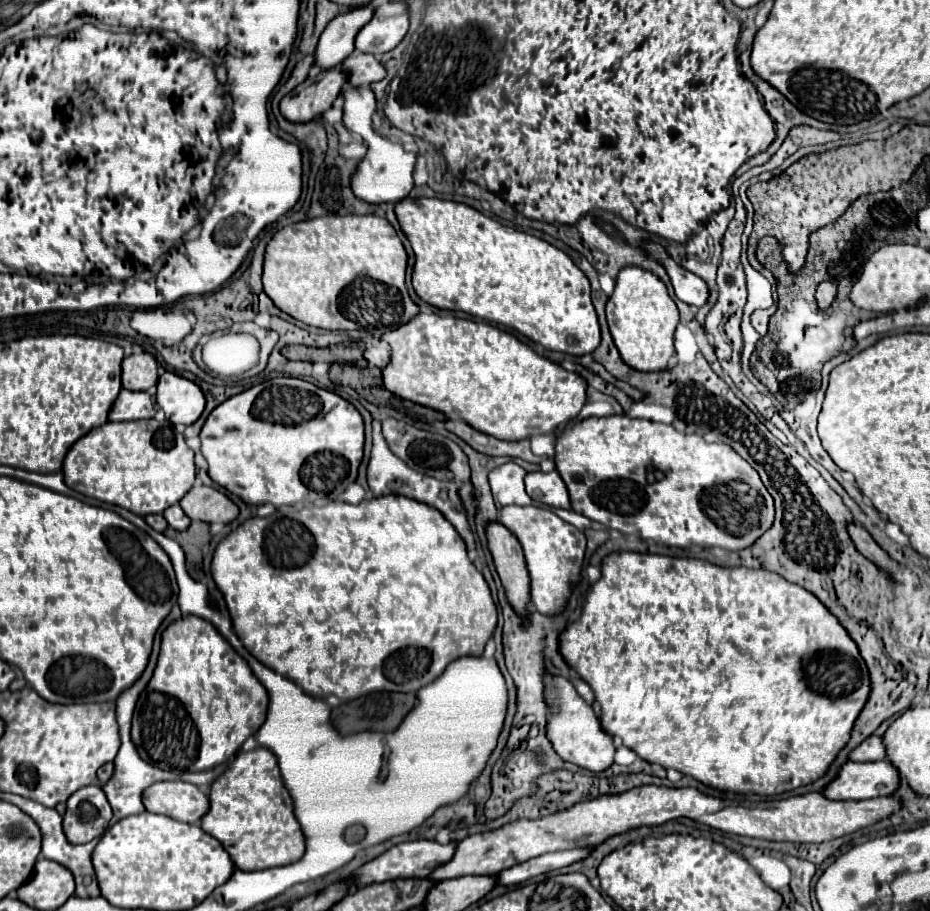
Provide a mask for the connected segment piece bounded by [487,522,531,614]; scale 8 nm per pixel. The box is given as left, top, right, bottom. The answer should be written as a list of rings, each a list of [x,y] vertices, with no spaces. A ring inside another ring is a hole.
[[[499,522],[487,526],[487,538],[507,600],[511,606],[515,606],[515,610],[519,610],[519,614],[523,614],[523,610],[529,610],[531,606],[531,580],[525,568],[523,548],[519,546],[517,538],[513,538],[513,534],[507,532],[507,528],[503,528]]]

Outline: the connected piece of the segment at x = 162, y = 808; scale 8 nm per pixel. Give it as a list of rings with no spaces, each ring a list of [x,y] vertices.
[[[157,782],[143,792],[143,804],[149,812],[195,824],[207,814],[209,796],[189,782]]]

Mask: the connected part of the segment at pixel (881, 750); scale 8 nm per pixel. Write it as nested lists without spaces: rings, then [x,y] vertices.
[[[869,736],[865,742],[861,742],[849,756],[855,762],[873,762],[873,760],[883,760],[887,758],[887,750],[883,746],[881,736]]]

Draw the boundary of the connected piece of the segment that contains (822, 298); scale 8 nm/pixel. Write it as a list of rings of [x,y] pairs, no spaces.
[[[821,282],[821,284],[817,286],[817,292],[815,292],[819,310],[823,310],[823,308],[827,310],[827,308],[833,304],[835,294],[837,294],[837,290],[835,290],[835,284],[833,284],[833,282]]]

